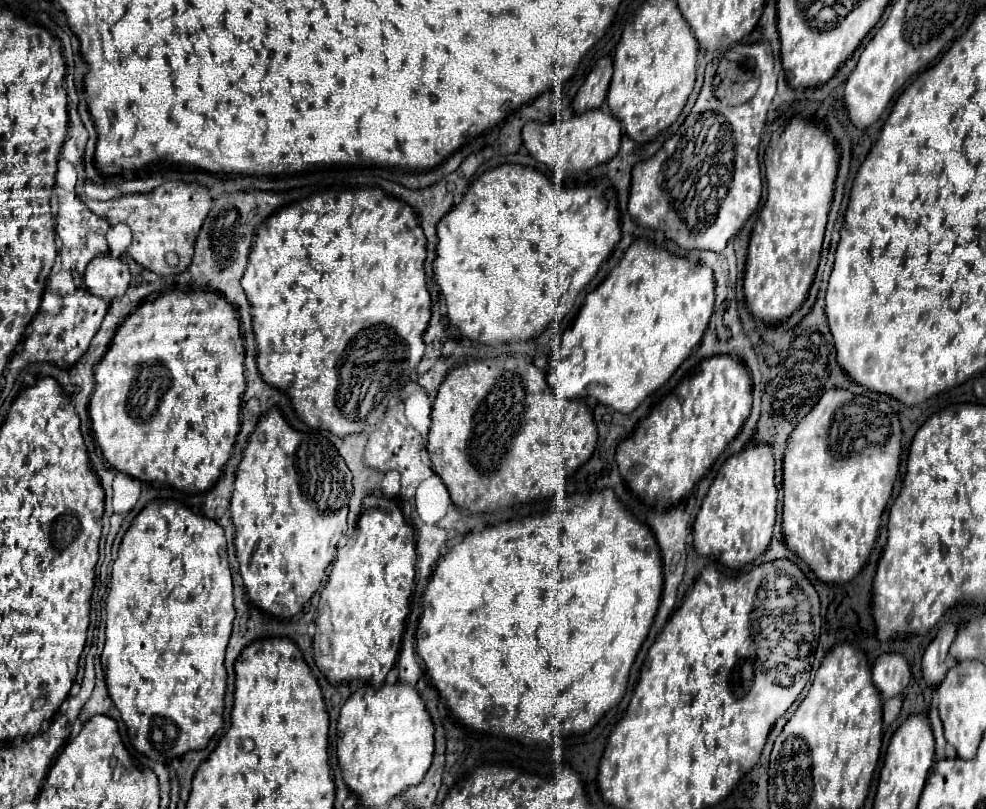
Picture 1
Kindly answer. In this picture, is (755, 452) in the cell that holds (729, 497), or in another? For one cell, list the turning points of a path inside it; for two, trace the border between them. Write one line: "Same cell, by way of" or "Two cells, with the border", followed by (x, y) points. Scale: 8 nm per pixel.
Same cell, by way of (740, 499)

